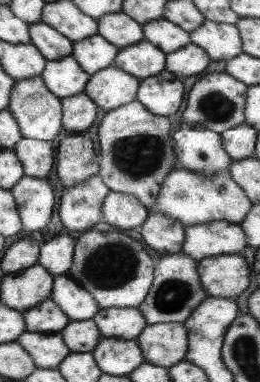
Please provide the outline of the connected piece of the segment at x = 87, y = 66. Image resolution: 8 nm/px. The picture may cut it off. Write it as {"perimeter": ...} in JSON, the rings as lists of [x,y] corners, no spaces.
{"perimeter":[[[98,33],[72,43],[71,56],[86,74],[94,74],[110,67],[118,48],[106,42]]]}

